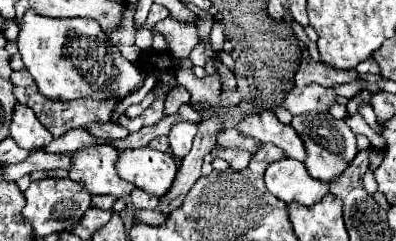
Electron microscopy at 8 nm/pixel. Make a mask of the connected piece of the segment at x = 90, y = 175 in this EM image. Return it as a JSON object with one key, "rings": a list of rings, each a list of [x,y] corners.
{"rings":[[[89,146],[73,152],[69,158],[69,178],[83,180],[89,194],[111,194],[123,198],[135,188],[119,178],[115,170],[117,150],[113,146]]]}

